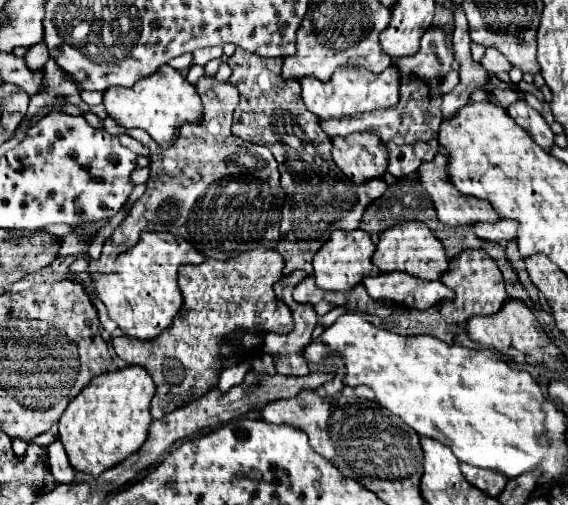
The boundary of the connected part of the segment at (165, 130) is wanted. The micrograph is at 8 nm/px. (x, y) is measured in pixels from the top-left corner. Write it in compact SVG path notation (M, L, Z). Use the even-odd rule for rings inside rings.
M170 65L160 67L152 77L144 77L132 85L132 89L124 87L112 87L104 91L104 107L108 115L118 121L122 127L140 127L152 135L152 139L160 147L168 147L176 135L182 123L186 121L200 121L202 119L202 103L200 97L176 69Z

